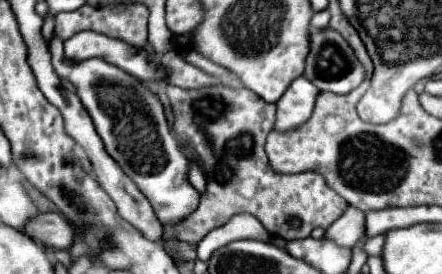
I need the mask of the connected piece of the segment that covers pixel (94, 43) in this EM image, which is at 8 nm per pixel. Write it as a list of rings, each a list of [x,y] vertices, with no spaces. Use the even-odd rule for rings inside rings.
[[[81,31],[65,41],[65,57],[71,61],[83,61],[91,57],[101,57],[139,81],[163,81],[165,69],[161,65],[149,63],[147,51],[129,47],[119,39],[111,39],[107,35],[95,31]]]

